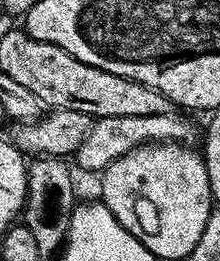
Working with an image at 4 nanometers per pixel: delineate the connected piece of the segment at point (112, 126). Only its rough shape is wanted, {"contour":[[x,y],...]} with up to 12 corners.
{"contour":[[191,115],[93,119],[74,154],[103,173],[143,144],[197,143]]}

